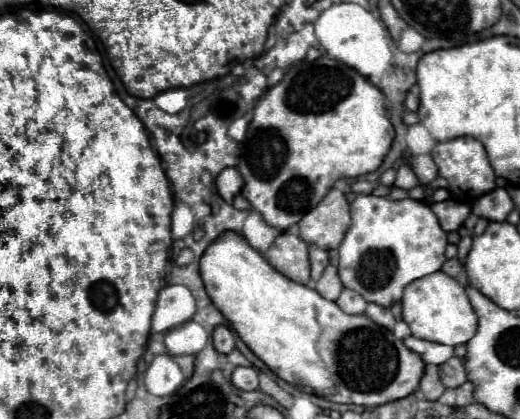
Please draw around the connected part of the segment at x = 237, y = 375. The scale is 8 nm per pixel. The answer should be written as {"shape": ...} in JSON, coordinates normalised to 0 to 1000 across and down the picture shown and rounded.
{"shape":[[[454,876],[446,890],[446,919],[465,933],[488,933],[496,928],[496,890],[488,876]]]}

